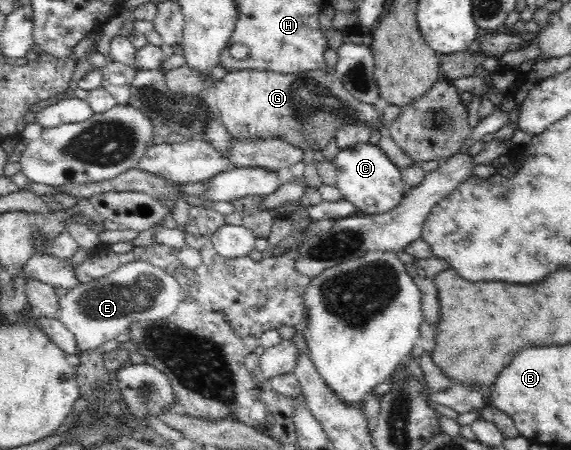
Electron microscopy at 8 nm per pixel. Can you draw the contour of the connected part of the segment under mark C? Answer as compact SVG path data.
M371 142L354 144L352 148L340 148L334 158L336 165L336 186L343 198L352 202L357 208L357 214L384 214L398 204L409 189L402 180L401 169L398 168L380 145Z

